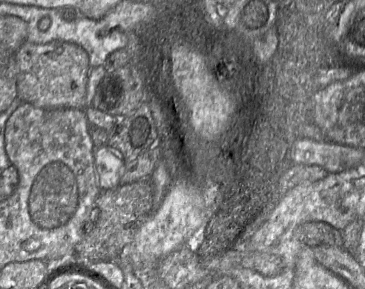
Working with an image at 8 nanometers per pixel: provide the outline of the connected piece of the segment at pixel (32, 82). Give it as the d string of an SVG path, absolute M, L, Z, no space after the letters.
M24 41L16 53L17 91L22 102L43 109L85 109L89 56L79 45L63 41L35 44Z

